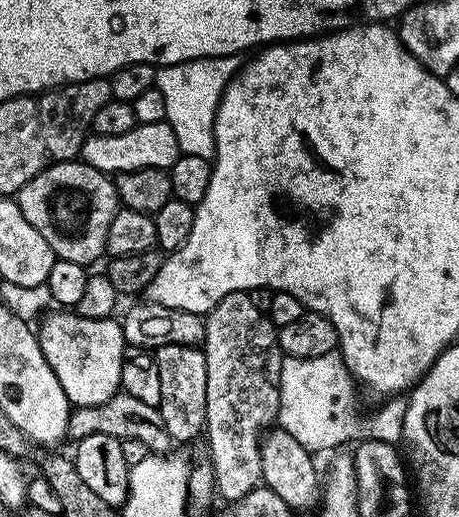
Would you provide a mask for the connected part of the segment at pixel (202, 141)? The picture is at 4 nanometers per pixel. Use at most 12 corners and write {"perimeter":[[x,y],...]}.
{"perimeter":[[242,54],[160,66],[182,154],[215,156],[216,108]]}

